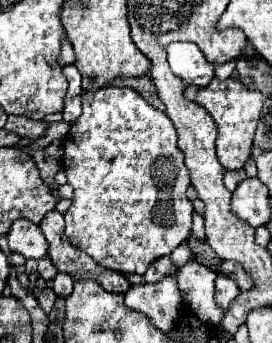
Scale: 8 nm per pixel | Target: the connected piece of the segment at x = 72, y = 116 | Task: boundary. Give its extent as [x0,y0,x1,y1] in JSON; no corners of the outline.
[63,64,81,124]

